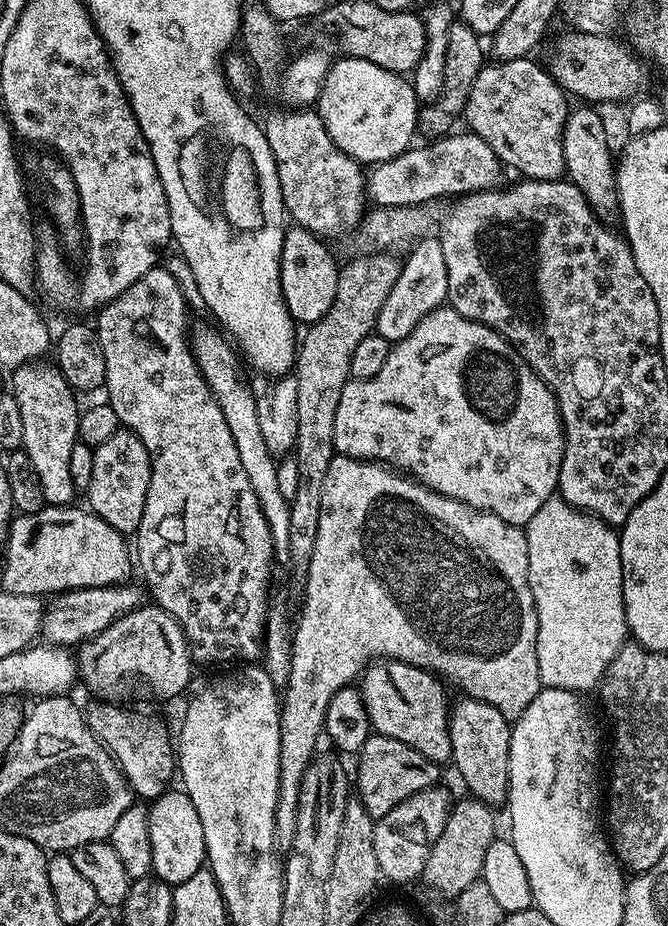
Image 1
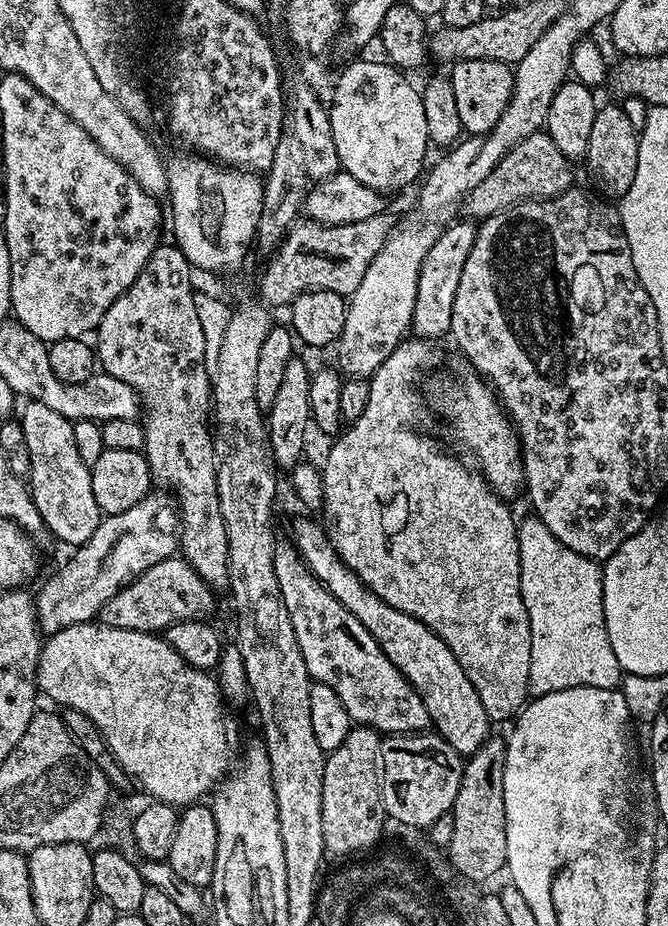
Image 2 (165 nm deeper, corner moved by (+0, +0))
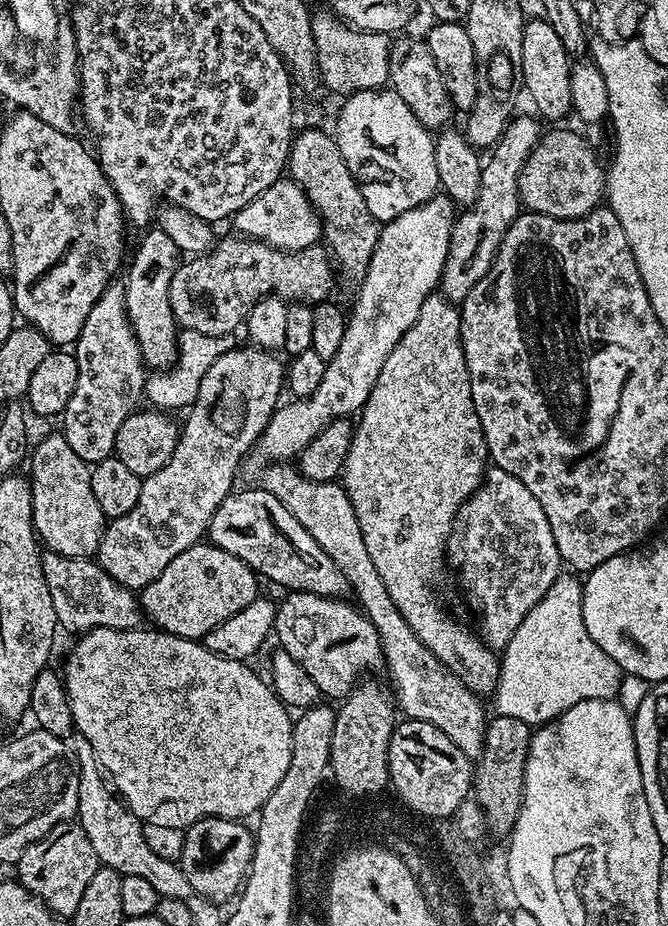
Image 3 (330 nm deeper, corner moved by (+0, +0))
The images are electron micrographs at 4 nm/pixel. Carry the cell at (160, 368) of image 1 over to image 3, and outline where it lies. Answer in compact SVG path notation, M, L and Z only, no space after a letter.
M153 227L153 232L148 232L144 236L144 241L136 248L136 253L131 253L128 268L128 280L126 279L126 314L130 326L136 335L136 341L140 347L140 353L144 359L145 365L152 370L163 370L172 367L176 362L176 354L178 351L178 325L174 314L171 312L170 306L170 284L171 279L178 267L178 261L181 259L182 253L174 246L174 242L170 242L170 237L159 228Z

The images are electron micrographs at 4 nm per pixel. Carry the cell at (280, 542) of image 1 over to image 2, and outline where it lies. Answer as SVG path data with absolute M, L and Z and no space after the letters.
M277 539L273 543L274 574L278 577L278 590L282 590L282 602L286 602L286 610L290 614L290 622L294 626L294 638L298 638L298 650L302 650L302 658L306 662L306 670L309 677L315 683L330 686L342 698L342 706L346 706L346 714L357 725L375 728L381 734L411 734L423 732L429 727L428 711L424 705L424 699L410 686L410 682L398 669L392 665L390 658L382 654L378 642L314 578L311 570L304 565L304 560L296 553L296 548L287 540Z

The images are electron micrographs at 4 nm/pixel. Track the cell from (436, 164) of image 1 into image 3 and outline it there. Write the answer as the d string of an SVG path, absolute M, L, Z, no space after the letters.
M291 178L278 179L266 190L262 190L258 198L236 212L234 223L237 228L235 231L241 237L252 237L271 248L282 248L286 252L301 252L304 248L313 247L322 236L320 217L307 194Z

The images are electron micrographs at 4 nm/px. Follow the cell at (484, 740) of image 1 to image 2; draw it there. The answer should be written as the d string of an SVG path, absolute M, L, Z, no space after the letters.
M296 520L292 524L290 543L296 548L304 565L318 578L318 582L331 596L338 598L362 626L378 642L382 654L390 658L390 662L410 682L412 689L424 699L431 727L462 758L470 755L482 746L490 736L490 721L486 710L482 710L482 698L478 698L478 690L466 678L462 666L458 666L458 658L454 658L450 646L434 634L418 618L410 618L410 614L402 614L402 610L394 610L378 594L374 594L351 572L342 562L342 558L334 550L325 529L312 520Z

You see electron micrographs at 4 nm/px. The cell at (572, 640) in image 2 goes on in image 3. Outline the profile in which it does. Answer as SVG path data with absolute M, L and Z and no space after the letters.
M561 574L529 611L502 649L500 677L496 683L495 715L543 726L583 700L611 700L620 688L621 671L590 638L582 618L584 586L576 574Z

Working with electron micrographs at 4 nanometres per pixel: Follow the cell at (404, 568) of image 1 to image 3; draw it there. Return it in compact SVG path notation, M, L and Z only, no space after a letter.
M433 294L424 299L414 326L410 326L410 330L406 330L406 334L402 334L402 338L396 343L394 350L390 350L390 358L386 358L386 362L378 374L378 382L374 386L374 390L370 390L370 398L364 403L363 408L360 409L358 419L354 424L352 445L350 446L348 457L344 463L342 487L344 491L348 493L350 502L354 506L354 514L358 518L358 526L362 530L362 538L366 542L366 550L374 562L374 567L378 569L378 574L382 574L382 582L386 582L386 590L390 594L394 606L400 611L402 618L408 624L408 629L410 629L411 632L428 647L430 652L440 660L441 664L443 664L445 668L449 668L468 689L481 698L491 697L496 691L496 683L500 677L501 657L497 655L475 631L472 633L466 625L459 624L459 622L436 601L436 594L431 588L432 583L440 576L439 572L444 562L444 554L446 558L446 549L450 544L448 535L452 532L452 523L454 523L454 525L457 523L464 504L474 495L476 488L479 487L486 473L484 460L486 464L486 461L489 459L488 444L484 440L482 422L474 410L474 398L470 394L470 374L466 366L464 347L460 341L460 309L457 305L452 304L445 296L439 294Z

